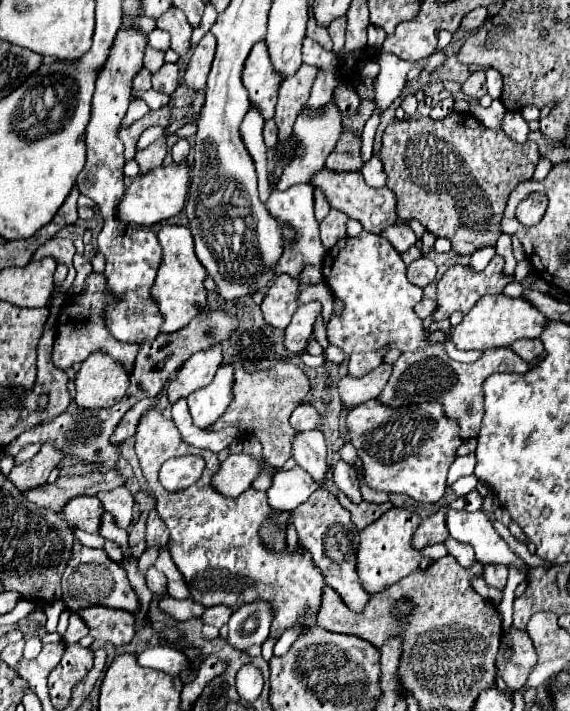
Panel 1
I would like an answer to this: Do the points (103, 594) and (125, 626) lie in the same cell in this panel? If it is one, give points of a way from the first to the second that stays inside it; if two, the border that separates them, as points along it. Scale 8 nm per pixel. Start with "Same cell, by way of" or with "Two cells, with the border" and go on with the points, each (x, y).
Two cells, with the border (77, 612), (80, 609), (86, 609), (86, 607), (104, 606), (114, 609), (123, 609), (124, 611), (129, 611), (132, 615), (134, 615)

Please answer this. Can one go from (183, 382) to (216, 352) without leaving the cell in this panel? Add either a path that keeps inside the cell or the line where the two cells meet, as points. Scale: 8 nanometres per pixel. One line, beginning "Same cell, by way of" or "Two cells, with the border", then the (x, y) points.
Same cell, by way of (201, 369)

